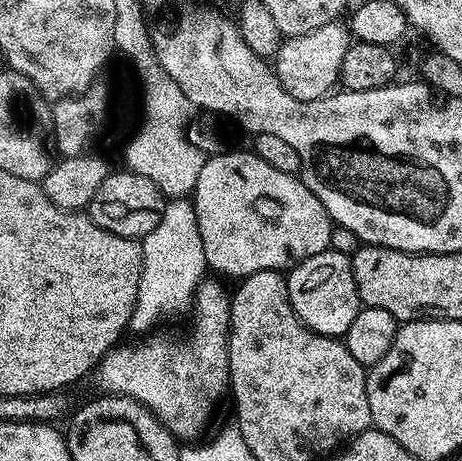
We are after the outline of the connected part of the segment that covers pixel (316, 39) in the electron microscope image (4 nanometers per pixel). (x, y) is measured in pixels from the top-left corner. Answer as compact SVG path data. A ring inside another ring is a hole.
M340 21L323 24L323 28L315 28L315 32L285 38L282 41L280 52L275 59L277 79L287 92L291 92L291 96L295 96L295 100L319 100L338 85L343 68L343 56L347 56L351 45L350 31L341 25Z

